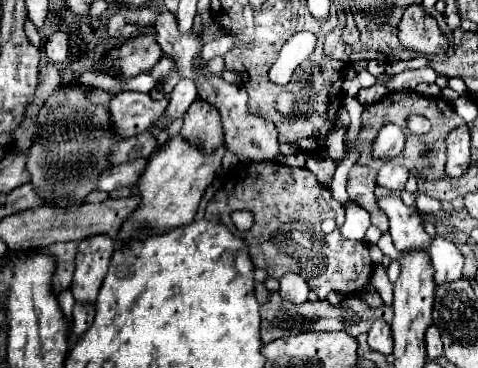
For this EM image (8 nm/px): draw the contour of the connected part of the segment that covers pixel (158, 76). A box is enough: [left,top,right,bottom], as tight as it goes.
[149,54,173,82]

